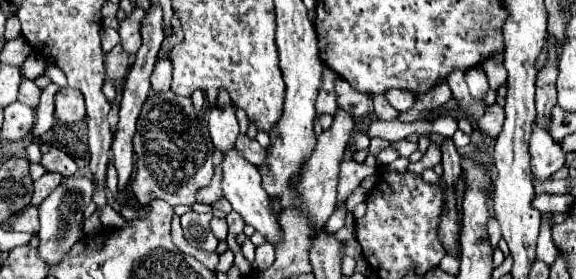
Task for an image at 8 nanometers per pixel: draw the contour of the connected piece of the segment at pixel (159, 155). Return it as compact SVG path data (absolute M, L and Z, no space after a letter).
M152 92L144 102L134 136L134 152L136 176L130 188L142 206L148 206L156 198L166 200L170 206L190 206L196 202L196 190L208 186L214 174L214 146L210 142L208 128L200 124L190 98L180 98L172 92Z

